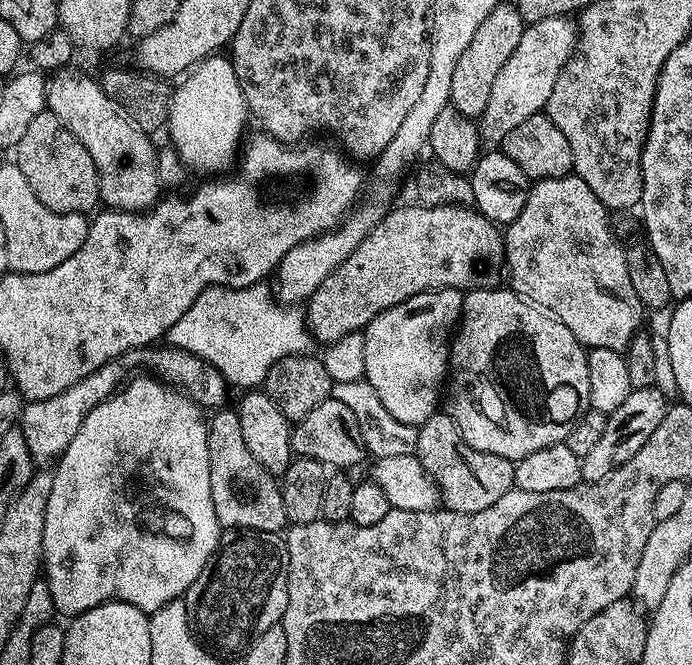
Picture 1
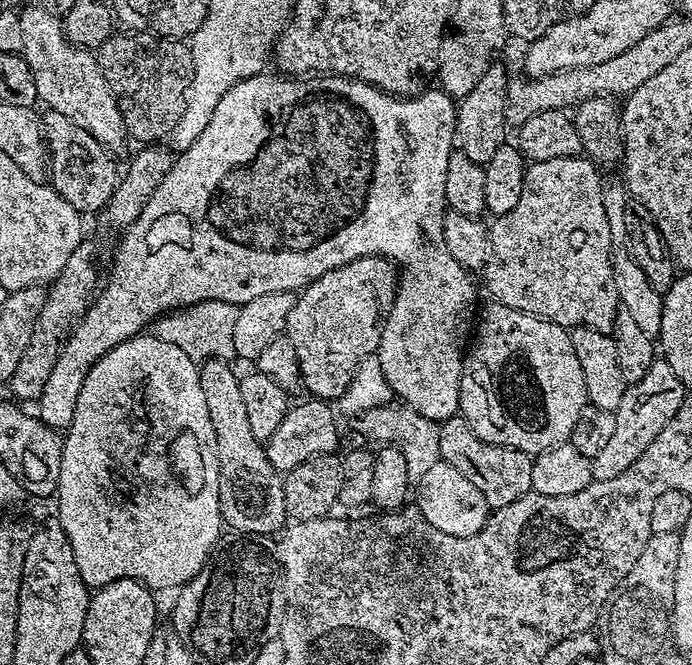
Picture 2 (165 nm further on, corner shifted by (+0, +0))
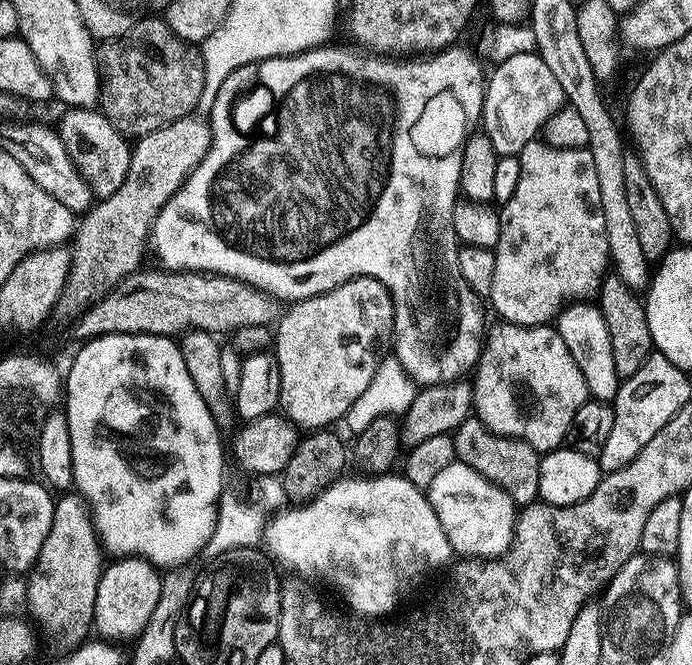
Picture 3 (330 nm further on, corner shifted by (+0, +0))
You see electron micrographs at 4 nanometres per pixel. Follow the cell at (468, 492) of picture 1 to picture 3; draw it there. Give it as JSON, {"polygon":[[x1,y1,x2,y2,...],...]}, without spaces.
{"polygon":[[478,418,463,420,454,433,456,442,456,460,470,466,470,470,478,470,482,478,494,482,504,492,508,492,518,506,537,503,538,470,541,453,536,451,525,440,515,440,513,436,499,436,492,432]]}

